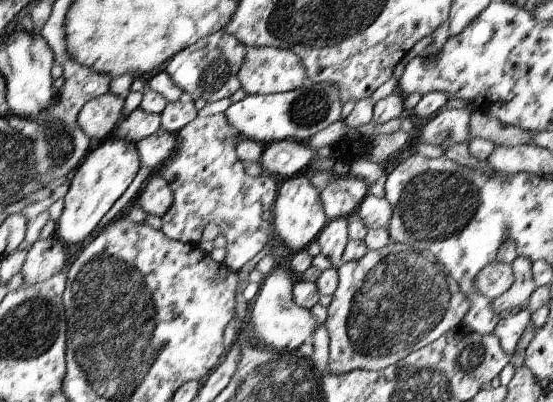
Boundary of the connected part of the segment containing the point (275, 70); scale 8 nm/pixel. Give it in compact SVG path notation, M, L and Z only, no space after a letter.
M248 47L238 79L247 95L268 95L298 89L304 84L306 68L303 61L292 51L277 47Z

